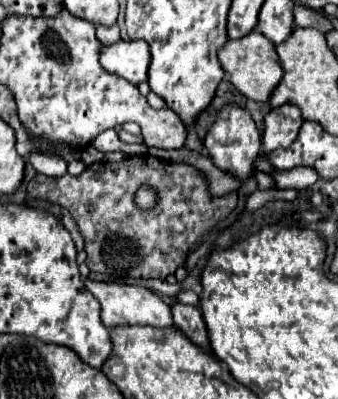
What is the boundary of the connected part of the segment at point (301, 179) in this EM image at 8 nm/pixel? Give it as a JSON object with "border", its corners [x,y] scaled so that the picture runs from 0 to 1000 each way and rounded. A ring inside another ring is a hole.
{"border":[[[888,419],[888,424],[858,424],[858,429],[817,429],[811,454],[834,474],[899,479],[941,454],[941,439],[917,419]]]}

